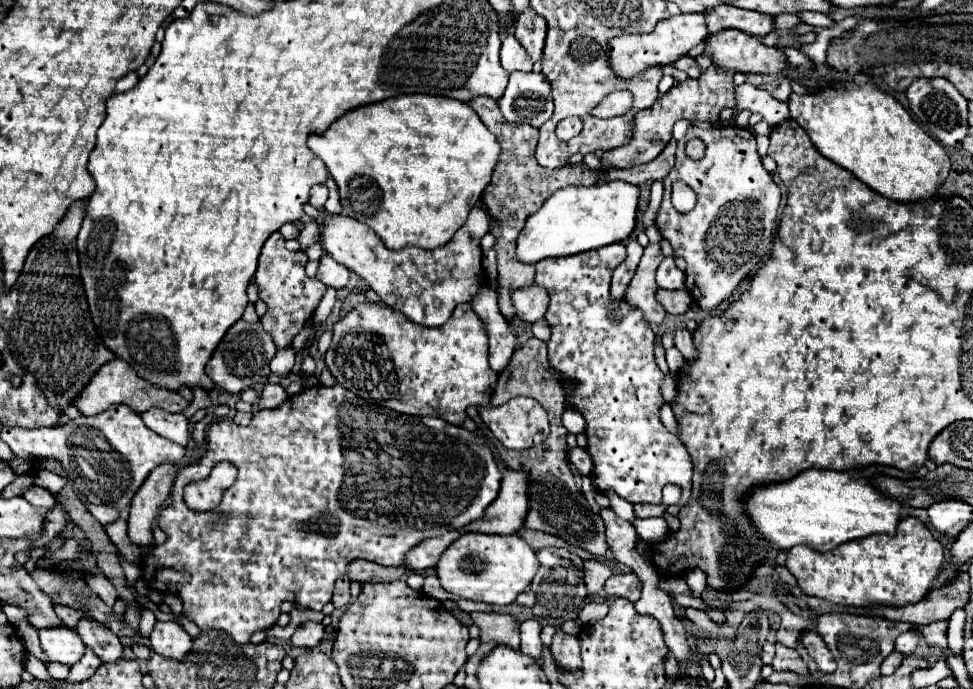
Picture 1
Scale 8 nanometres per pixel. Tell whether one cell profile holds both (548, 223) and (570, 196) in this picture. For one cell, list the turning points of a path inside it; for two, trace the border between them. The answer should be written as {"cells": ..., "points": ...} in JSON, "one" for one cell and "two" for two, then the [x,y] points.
{"cells":"one","points":[[561,213]]}

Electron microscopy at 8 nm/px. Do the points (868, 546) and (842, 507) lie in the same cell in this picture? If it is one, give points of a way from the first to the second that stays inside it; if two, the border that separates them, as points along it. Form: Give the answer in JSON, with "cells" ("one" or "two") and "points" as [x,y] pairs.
{"cells":"two","points":[[825,553],[847,543],[847,541],[854,541],[869,535],[887,534],[895,536],[900,522]]}

